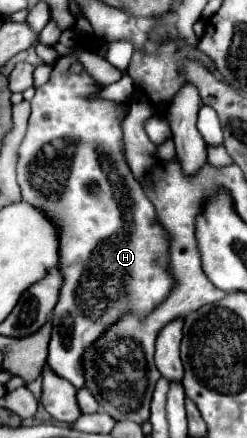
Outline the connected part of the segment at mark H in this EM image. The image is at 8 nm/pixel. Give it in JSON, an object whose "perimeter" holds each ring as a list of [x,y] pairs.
{"perimeter":[[[62,56],[54,64],[50,80],[36,88],[30,104],[32,114],[28,120],[28,130],[18,146],[18,186],[22,190],[22,200],[38,208],[54,222],[60,242],[60,258],[56,268],[62,272],[62,288],[52,310],[48,364],[58,376],[70,380],[76,388],[82,388],[84,372],[80,354],[86,344],[96,340],[108,324],[114,324],[128,310],[134,310],[138,316],[146,316],[172,290],[174,282],[166,272],[168,236],[158,224],[154,206],[144,196],[140,182],[132,176],[120,150],[124,104],[98,98],[94,78],[88,76],[74,56]]]}

